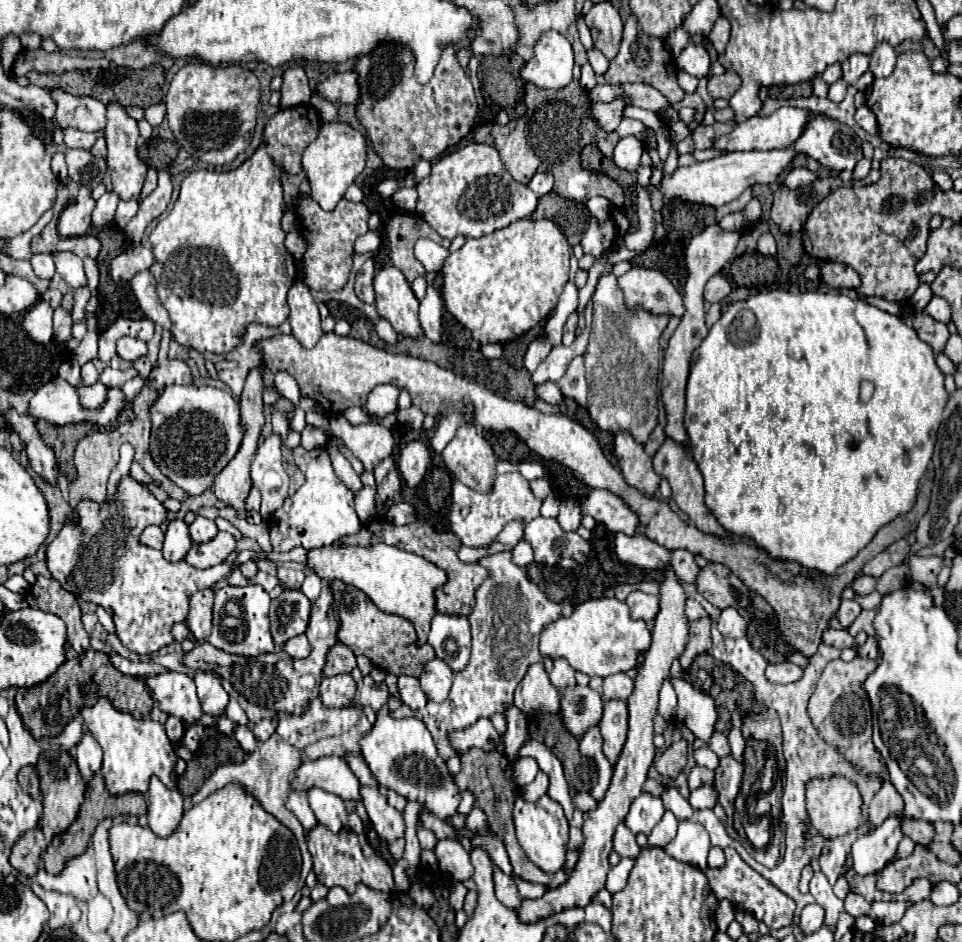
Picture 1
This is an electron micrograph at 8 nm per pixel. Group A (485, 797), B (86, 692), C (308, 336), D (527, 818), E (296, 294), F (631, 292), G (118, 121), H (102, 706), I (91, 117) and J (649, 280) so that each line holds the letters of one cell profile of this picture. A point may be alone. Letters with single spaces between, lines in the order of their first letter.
A
B
C E
D
F J
G
H
I

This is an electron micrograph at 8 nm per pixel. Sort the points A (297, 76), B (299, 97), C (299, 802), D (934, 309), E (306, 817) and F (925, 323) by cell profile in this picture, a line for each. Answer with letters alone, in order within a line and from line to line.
A B
C E
D
F

